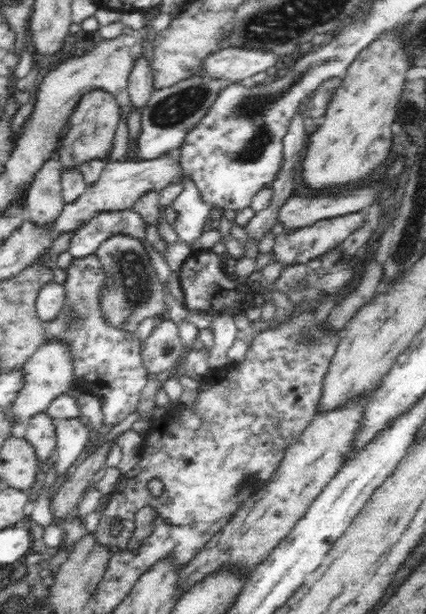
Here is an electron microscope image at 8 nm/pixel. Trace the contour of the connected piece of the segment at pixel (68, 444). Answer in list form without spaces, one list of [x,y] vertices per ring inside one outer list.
[[[54,419],[56,435],[56,450],[60,458],[57,462],[57,471],[61,478],[66,477],[77,464],[78,457],[90,445],[88,428],[80,420]]]

